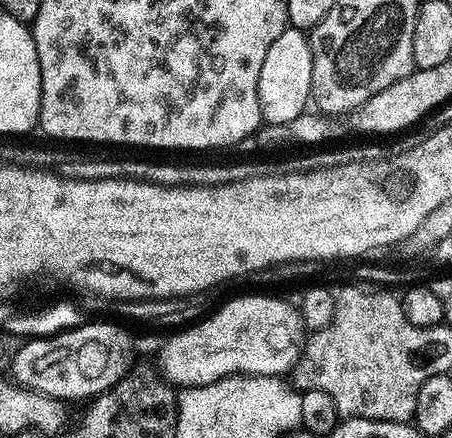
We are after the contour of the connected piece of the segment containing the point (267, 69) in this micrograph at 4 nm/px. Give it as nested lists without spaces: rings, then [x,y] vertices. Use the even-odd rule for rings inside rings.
[[[291,26],[278,34],[274,46],[266,50],[266,58],[262,58],[262,74],[258,74],[258,102],[261,117],[267,123],[290,122],[294,118],[305,115],[307,104],[312,100],[312,45],[309,37],[299,28]]]

